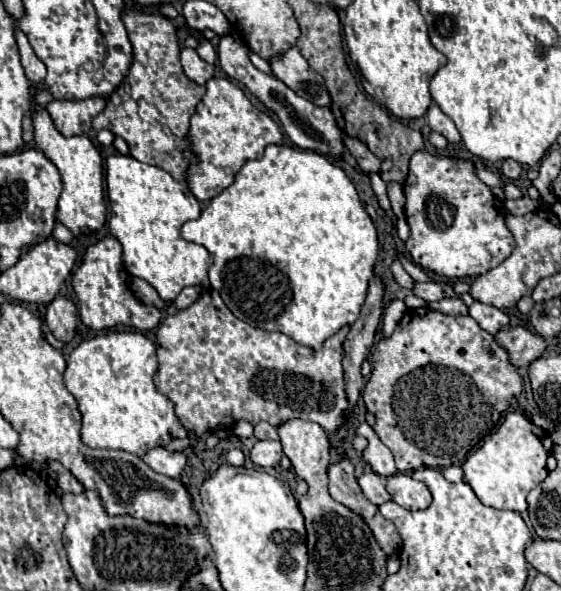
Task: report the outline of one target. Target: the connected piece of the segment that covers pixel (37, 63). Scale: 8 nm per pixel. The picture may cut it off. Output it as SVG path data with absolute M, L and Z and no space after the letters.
M18 33L16 41L18 41L18 47L20 47L22 67L24 67L26 75L28 75L28 79L34 81L34 83L40 83L46 77L46 65L36 57L36 53L32 51L32 47L30 47L30 43L28 43L24 33Z

